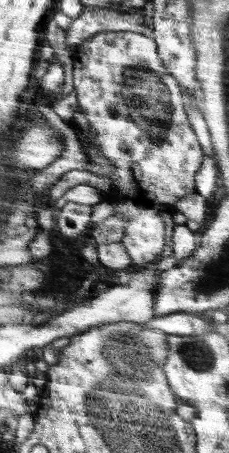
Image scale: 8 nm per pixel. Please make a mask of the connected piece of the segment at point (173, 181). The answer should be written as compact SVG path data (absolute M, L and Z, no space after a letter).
M100 32L82 42L71 57L74 61L73 87L78 96L78 106L88 122L88 130L77 125L72 126L74 136L80 143L82 152L87 155L88 172L102 176L102 168L88 156L94 145L108 162L112 162L112 189L104 194L104 200L118 203L115 213L120 214L122 218L126 216L126 229L121 244L128 250L132 263L138 268L152 266L153 263L160 262L160 259L164 258L164 250L168 250L165 236L168 222L164 222L164 211L174 210L176 202L180 202L180 198L184 198L186 194L197 193L196 172L200 170L204 160L204 152L190 127L184 109L182 88L163 66L158 48L148 35L134 32Z

